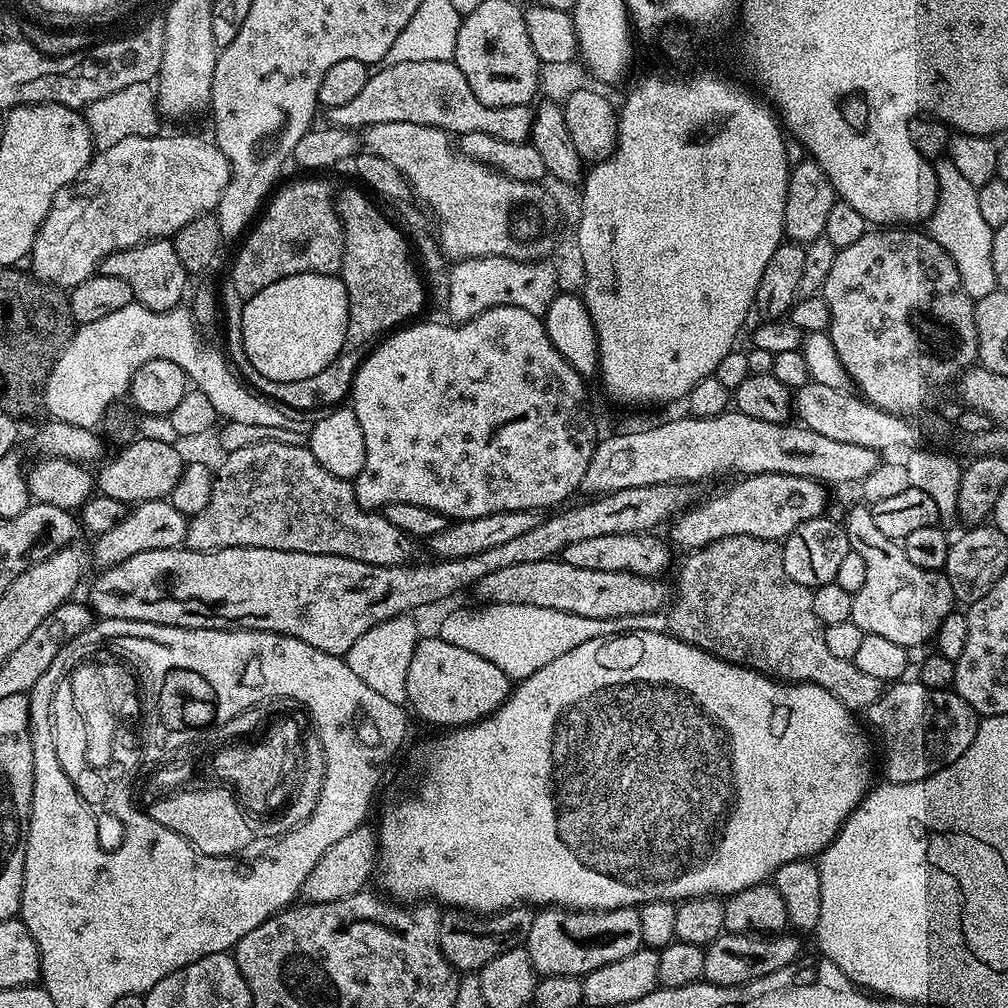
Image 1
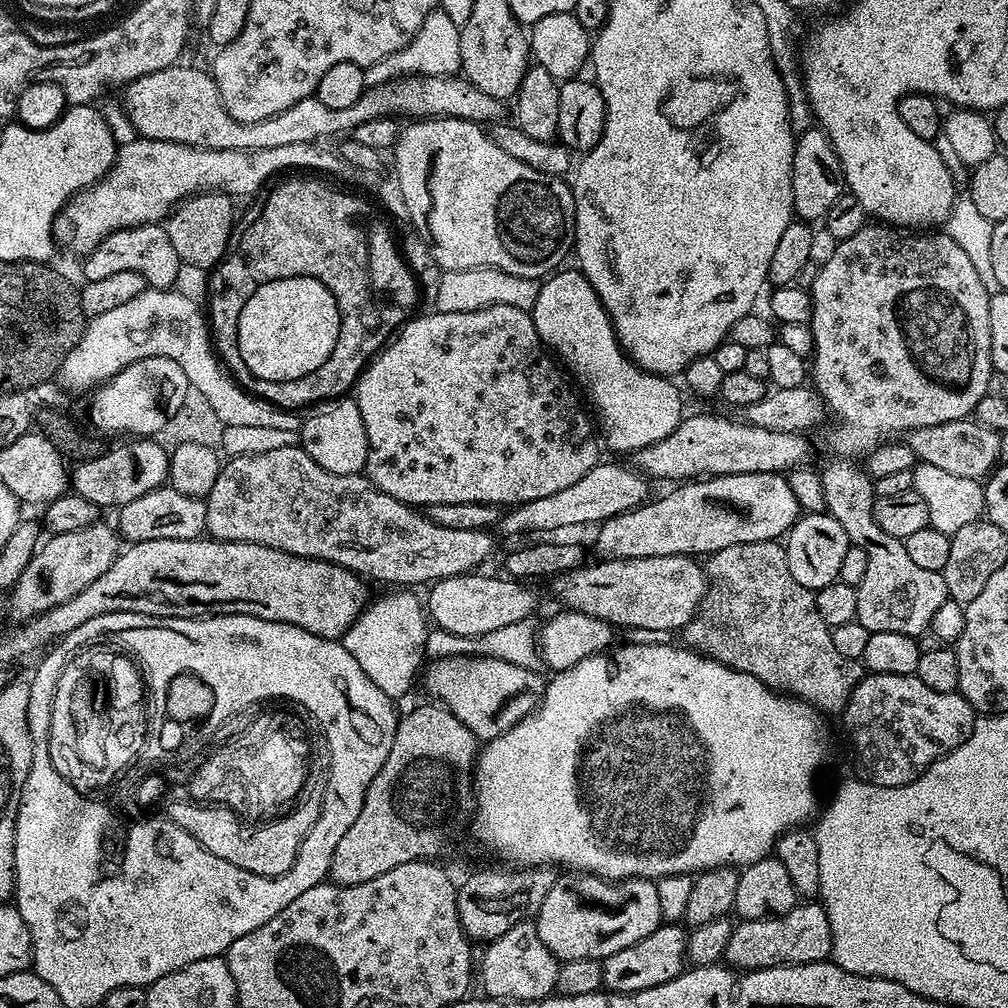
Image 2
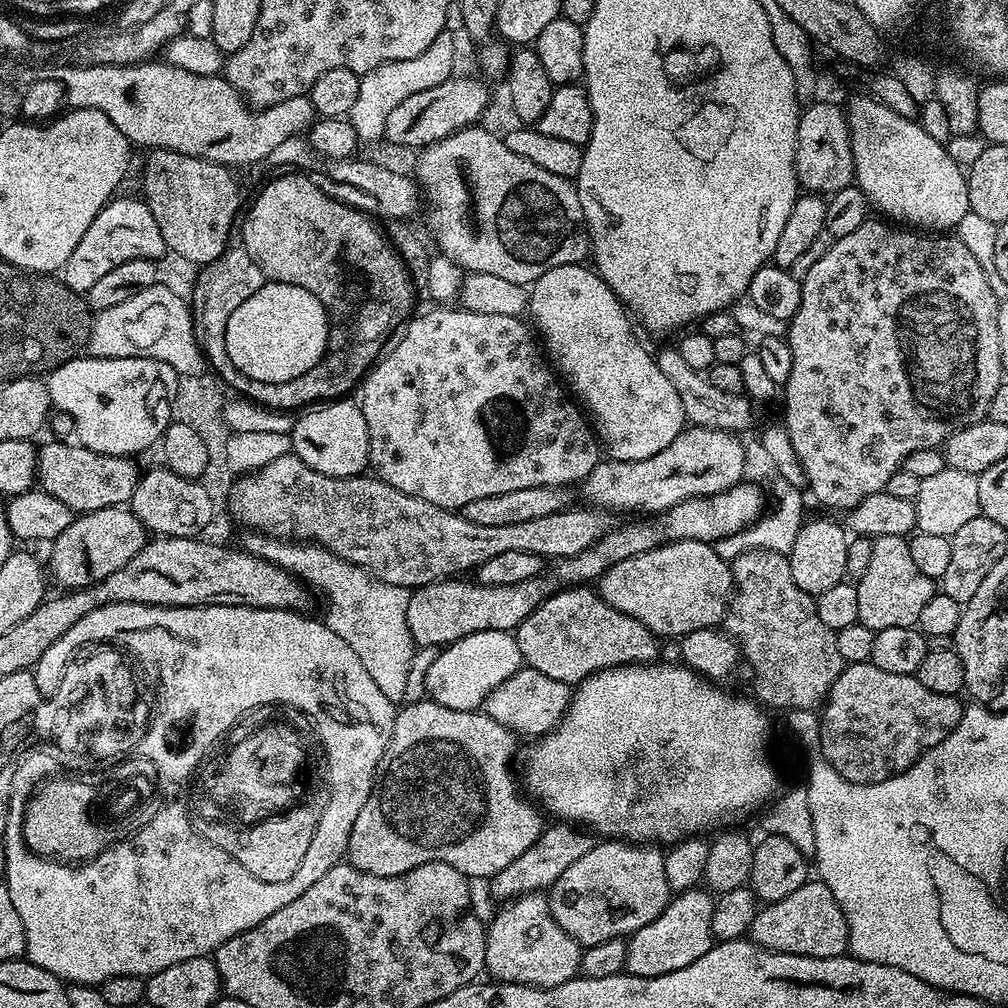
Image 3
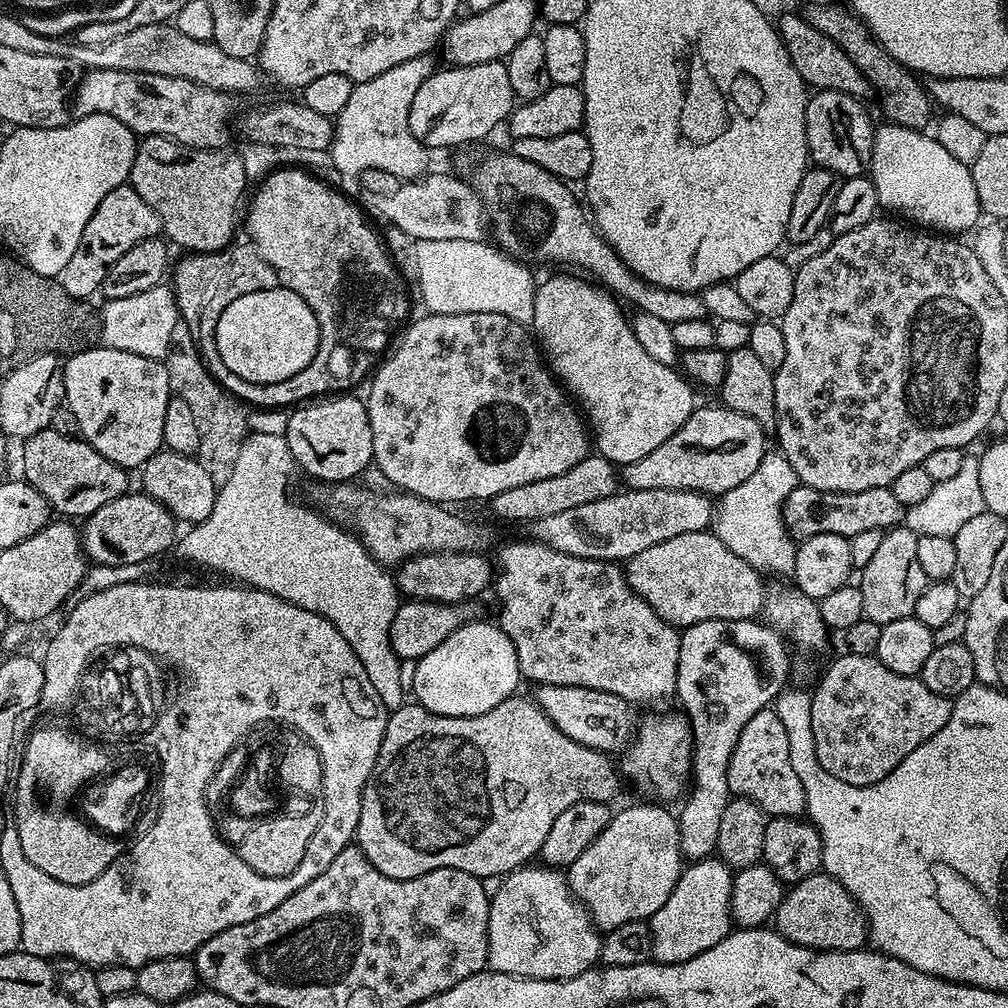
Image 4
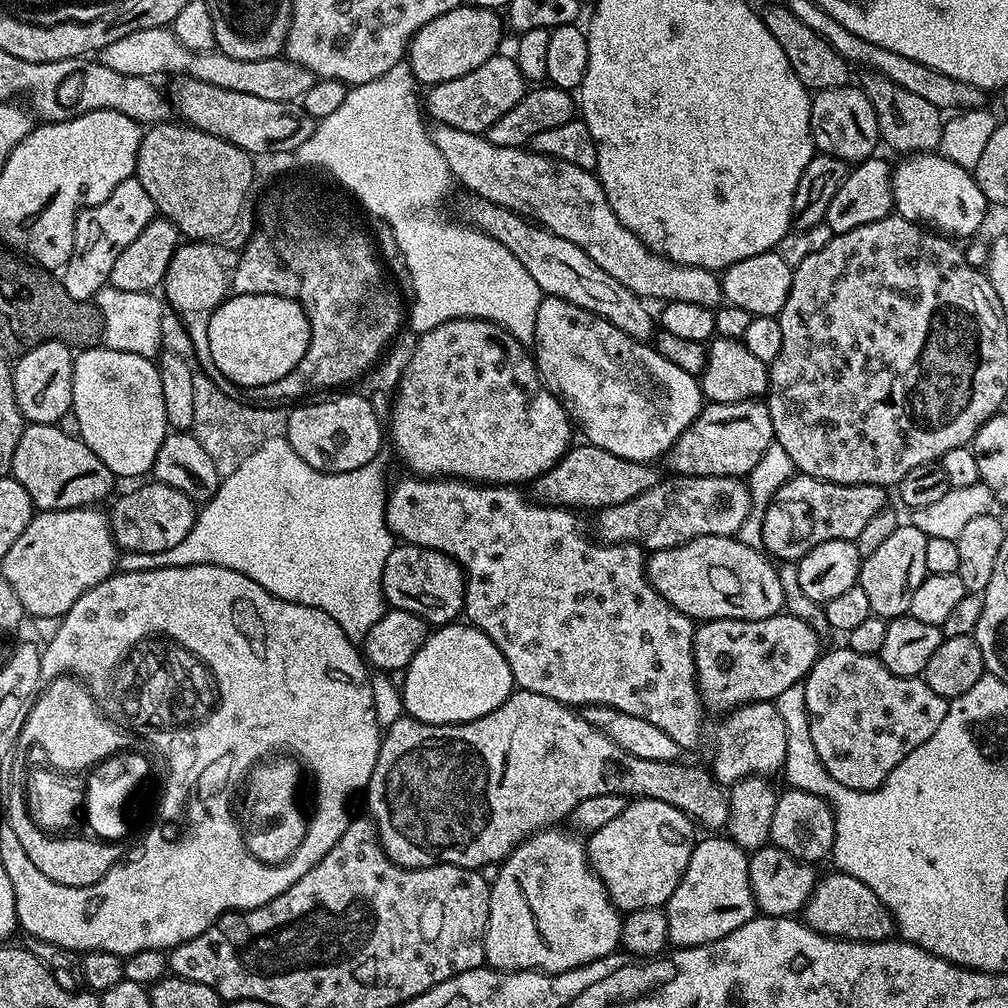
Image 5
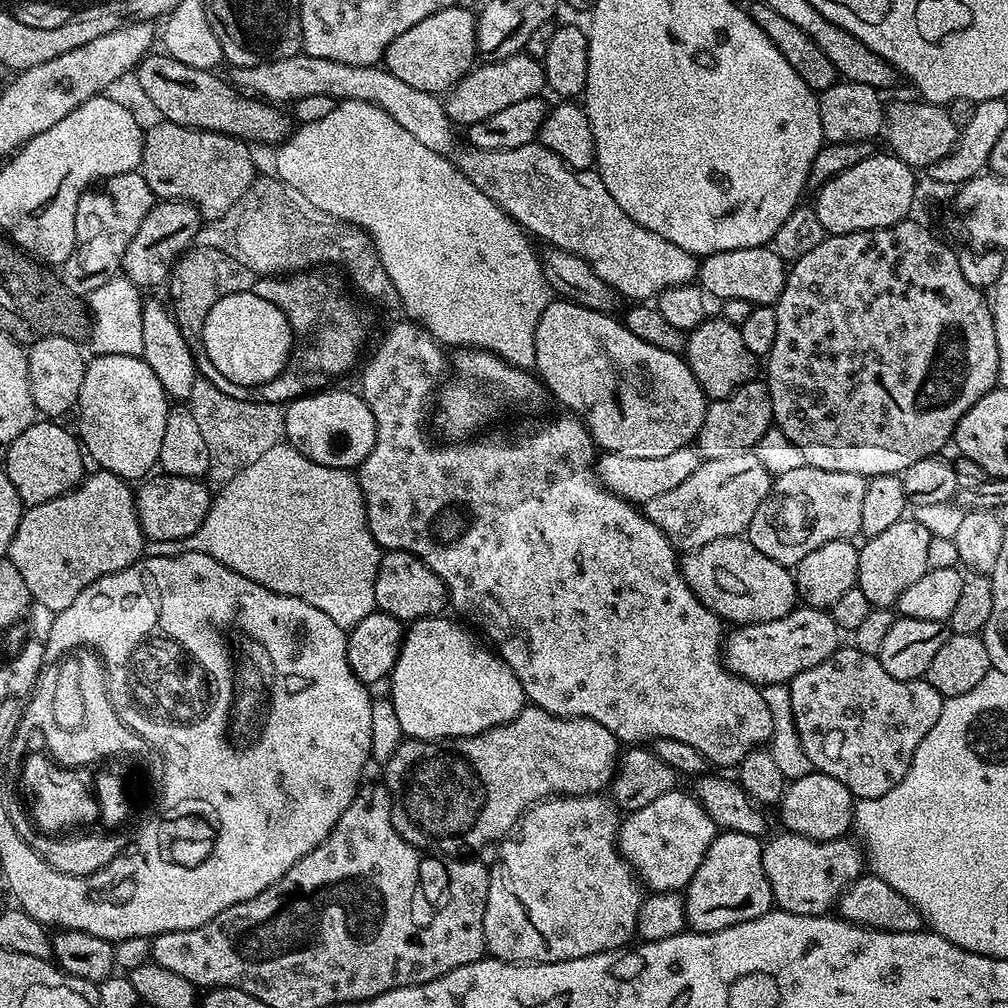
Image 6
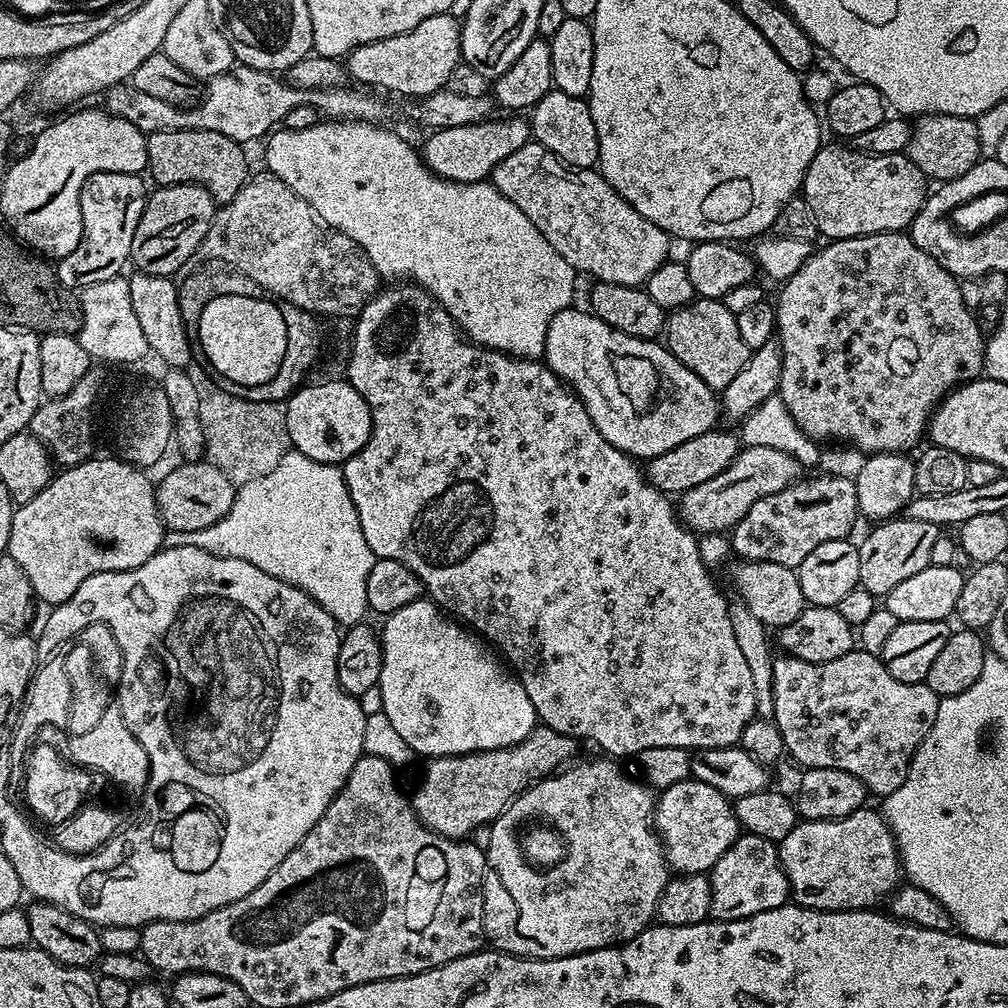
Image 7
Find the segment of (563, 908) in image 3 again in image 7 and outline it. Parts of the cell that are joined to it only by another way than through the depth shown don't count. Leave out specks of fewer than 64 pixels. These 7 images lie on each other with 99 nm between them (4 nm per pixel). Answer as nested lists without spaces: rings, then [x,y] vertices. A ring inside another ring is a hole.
[[[691,778],[663,789],[654,804],[654,827],[664,845],[664,858],[673,873],[711,873],[713,866],[742,835],[736,809],[714,786]]]

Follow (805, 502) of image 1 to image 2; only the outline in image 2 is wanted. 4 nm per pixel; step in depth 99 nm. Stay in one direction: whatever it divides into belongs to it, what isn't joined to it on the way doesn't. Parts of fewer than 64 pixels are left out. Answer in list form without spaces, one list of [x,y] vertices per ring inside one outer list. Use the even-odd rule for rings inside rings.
[[[751,472],[680,482],[673,492],[649,499],[639,508],[603,521],[595,529],[600,560],[647,556],[704,558],[726,546],[763,540],[779,541],[802,513],[787,479],[779,472]]]

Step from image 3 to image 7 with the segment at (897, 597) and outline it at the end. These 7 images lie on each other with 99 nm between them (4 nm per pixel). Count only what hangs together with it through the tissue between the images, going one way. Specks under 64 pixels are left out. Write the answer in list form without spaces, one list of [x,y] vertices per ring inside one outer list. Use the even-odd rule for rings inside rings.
[[[896,518],[891,522],[880,522],[858,547],[859,587],[870,590],[878,598],[888,595],[894,586],[898,586],[906,578],[918,574],[918,570],[930,564],[930,549],[942,535],[942,529],[926,522],[914,522],[907,518]]]

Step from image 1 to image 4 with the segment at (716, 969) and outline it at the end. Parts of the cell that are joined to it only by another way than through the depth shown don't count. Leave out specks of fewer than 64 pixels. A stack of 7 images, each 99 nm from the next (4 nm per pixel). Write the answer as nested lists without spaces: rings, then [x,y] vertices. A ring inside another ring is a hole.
[[[821,870],[785,891],[774,917],[775,931],[798,946],[819,952],[858,952],[869,943],[868,917],[860,904],[827,872]]]

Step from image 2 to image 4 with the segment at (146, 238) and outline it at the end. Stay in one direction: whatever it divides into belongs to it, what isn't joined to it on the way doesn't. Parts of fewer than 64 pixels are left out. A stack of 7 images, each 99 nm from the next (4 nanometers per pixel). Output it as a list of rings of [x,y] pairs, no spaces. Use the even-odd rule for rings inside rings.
[[[132,187],[110,190],[110,194],[106,194],[106,198],[98,202],[98,210],[94,210],[90,222],[86,222],[86,230],[82,230],[78,250],[74,250],[70,262],[62,266],[58,277],[61,286],[66,294],[79,300],[88,300],[92,295],[95,297],[111,264],[118,262],[118,258],[122,258],[122,254],[126,254],[130,246],[138,246],[138,242],[143,240],[157,239],[161,232],[158,214],[154,214],[154,210],[150,210],[150,206],[142,202],[142,197]]]

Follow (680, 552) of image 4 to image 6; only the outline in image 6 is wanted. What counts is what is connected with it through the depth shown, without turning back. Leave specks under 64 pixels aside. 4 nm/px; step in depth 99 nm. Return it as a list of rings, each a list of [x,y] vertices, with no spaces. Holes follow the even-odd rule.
[[[744,536],[718,538],[687,553],[680,560],[680,575],[710,611],[732,626],[770,622],[790,614],[798,604],[795,575],[774,558],[766,558]]]

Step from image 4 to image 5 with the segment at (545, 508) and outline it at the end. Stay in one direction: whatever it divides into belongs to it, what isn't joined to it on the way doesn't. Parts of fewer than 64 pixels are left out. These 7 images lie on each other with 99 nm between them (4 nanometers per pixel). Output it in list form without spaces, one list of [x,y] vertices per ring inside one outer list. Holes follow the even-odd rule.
[[[580,442],[569,448],[568,453],[549,472],[543,472],[531,481],[530,496],[533,501],[569,510],[599,510],[618,506],[622,502],[630,502],[630,498],[638,498],[638,494],[660,483],[661,473],[656,473],[652,468],[655,467],[651,463],[618,458],[618,454],[610,454],[610,450]]]

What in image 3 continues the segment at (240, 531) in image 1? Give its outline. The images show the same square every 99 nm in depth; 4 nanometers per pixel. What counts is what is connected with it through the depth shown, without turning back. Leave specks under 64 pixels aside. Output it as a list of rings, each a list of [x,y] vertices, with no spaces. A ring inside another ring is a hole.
[[[295,454],[279,456],[266,462],[263,468],[237,475],[226,501],[226,508],[232,511],[233,518],[241,520],[253,533],[319,544],[382,582],[400,584],[409,590],[421,588],[423,584],[432,584],[436,580],[459,577],[479,568],[482,562],[509,550],[526,550],[526,554],[538,554],[545,558],[582,554],[582,550],[594,546],[614,528],[611,520],[613,517],[605,509],[583,507],[573,506],[565,512],[549,514],[547,518],[533,518],[531,522],[517,522],[511,526],[478,526],[459,511],[434,506],[434,502],[402,494],[402,490],[394,490],[394,486],[382,482],[372,474],[318,474],[318,470],[310,470],[310,466],[306,466],[306,462],[302,462]]]

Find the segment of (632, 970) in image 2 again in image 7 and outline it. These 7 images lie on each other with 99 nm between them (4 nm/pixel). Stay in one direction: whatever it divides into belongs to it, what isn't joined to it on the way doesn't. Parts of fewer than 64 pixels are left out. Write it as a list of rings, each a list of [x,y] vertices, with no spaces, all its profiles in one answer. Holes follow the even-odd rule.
[[[751,834],[740,835],[730,846],[730,850],[726,850],[722,858],[718,858],[708,881],[712,891],[710,910],[713,920],[750,918],[754,914],[780,908],[790,900],[788,879],[780,869],[777,845],[766,838],[758,838]]]

